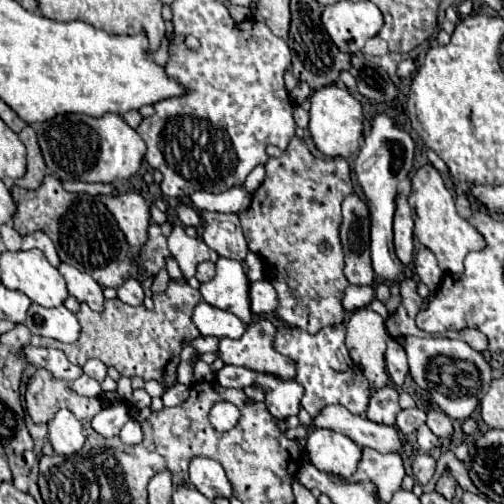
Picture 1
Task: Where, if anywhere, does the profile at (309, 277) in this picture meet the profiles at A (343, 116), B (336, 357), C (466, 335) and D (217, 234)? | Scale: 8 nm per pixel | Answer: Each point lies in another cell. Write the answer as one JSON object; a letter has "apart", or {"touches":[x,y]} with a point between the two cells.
{"A":{"touches":[335,156]},"B":{"touches":[311,332]},"C":"apart","D":{"touches":[243,232]}}

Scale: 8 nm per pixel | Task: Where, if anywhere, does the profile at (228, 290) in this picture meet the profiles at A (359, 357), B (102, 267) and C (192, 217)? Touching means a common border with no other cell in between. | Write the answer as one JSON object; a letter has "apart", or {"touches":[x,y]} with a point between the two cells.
{"A":"apart","B":"apart","C":"apart"}

